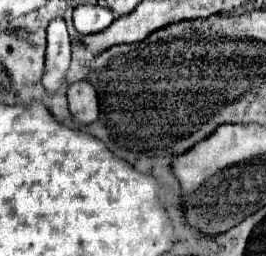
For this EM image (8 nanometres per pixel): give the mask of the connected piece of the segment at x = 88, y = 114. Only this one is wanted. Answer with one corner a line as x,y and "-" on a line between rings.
87,80
71,84
67,90
67,98
69,98
69,110
77,120
81,120
83,124
97,120
99,104
97,104
97,92
93,92
93,84
89,84

